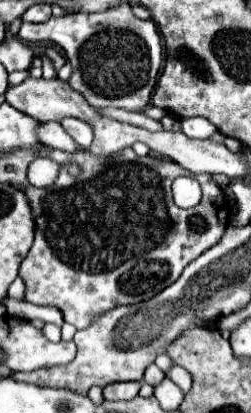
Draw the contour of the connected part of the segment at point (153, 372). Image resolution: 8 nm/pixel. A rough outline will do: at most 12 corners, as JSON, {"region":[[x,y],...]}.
{"region":[[155,364],[145,370],[145,380],[157,386],[165,378],[163,370]]}

